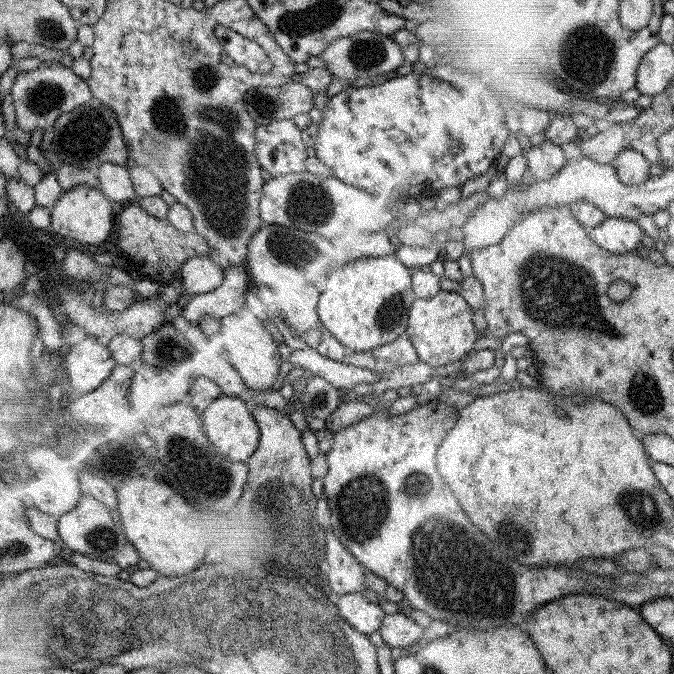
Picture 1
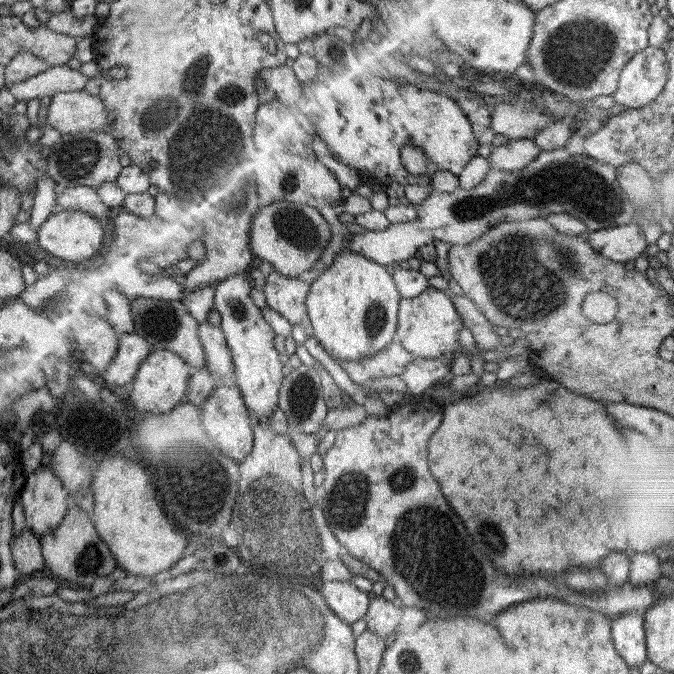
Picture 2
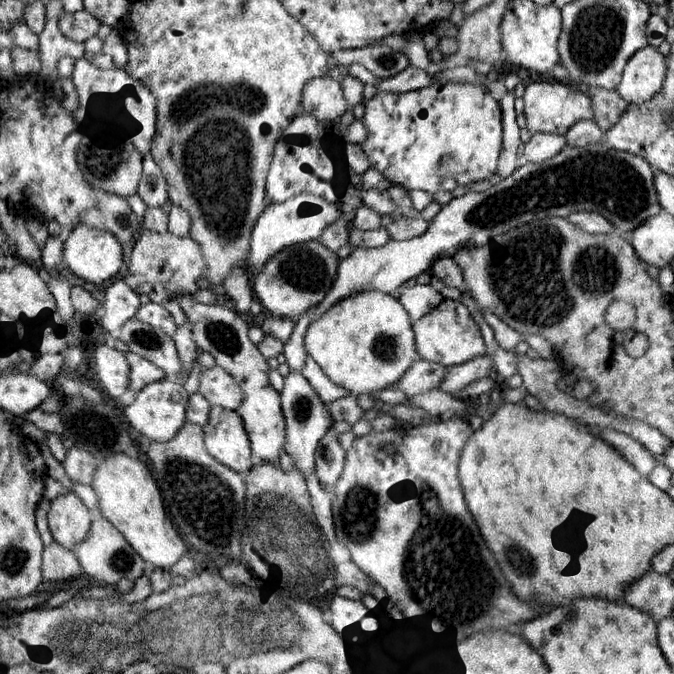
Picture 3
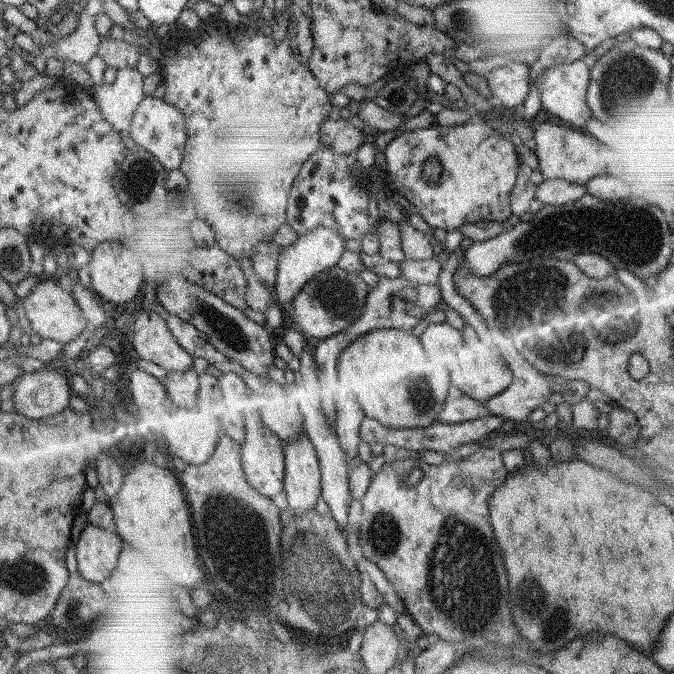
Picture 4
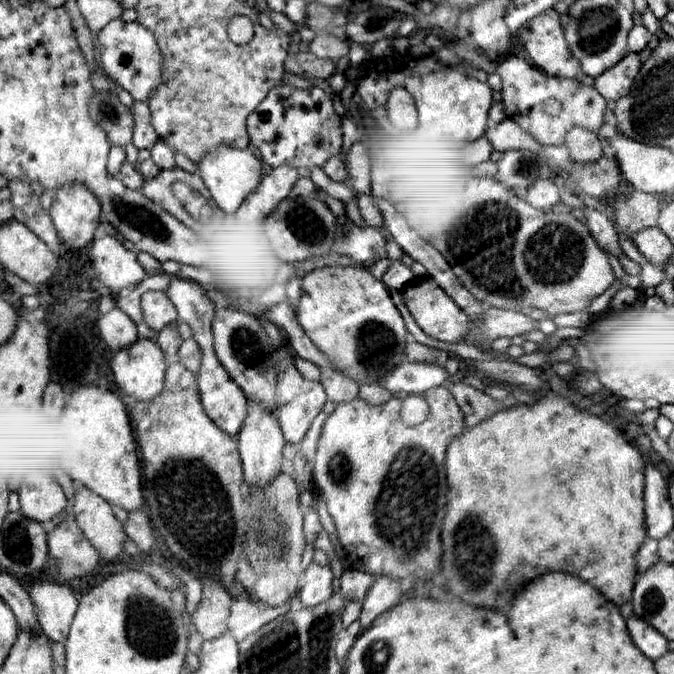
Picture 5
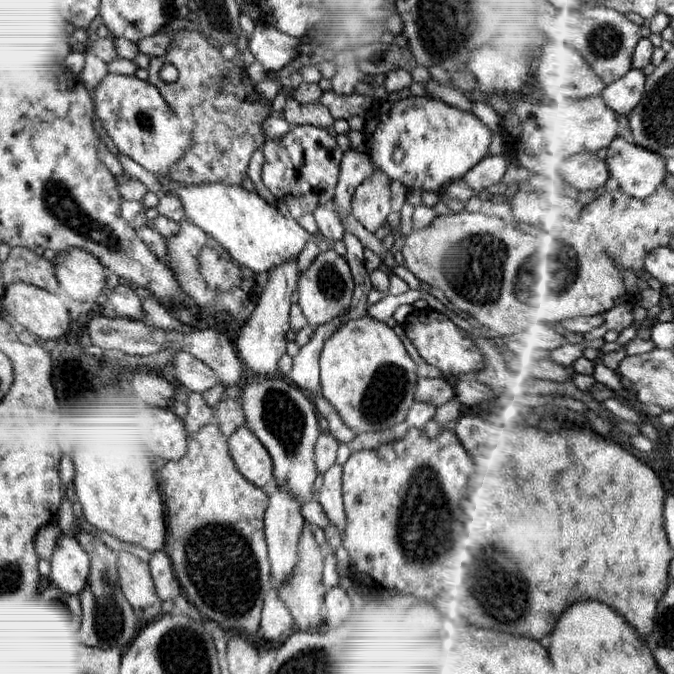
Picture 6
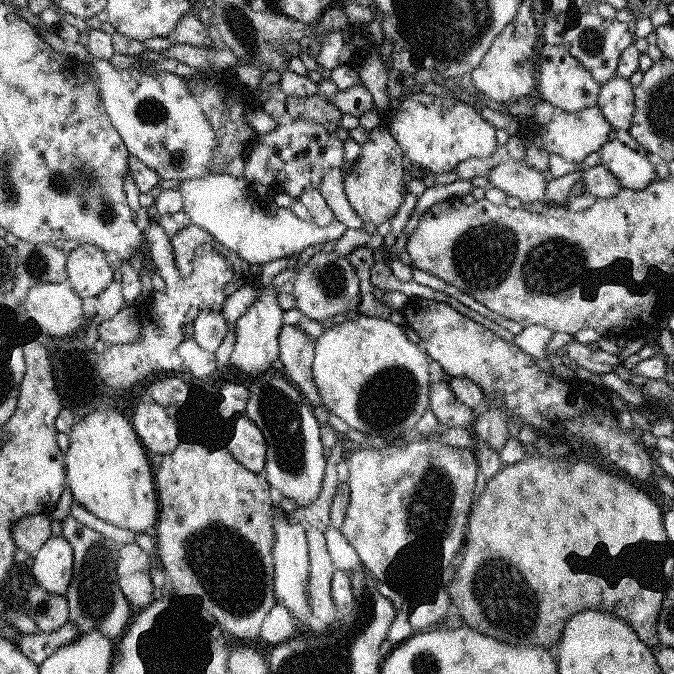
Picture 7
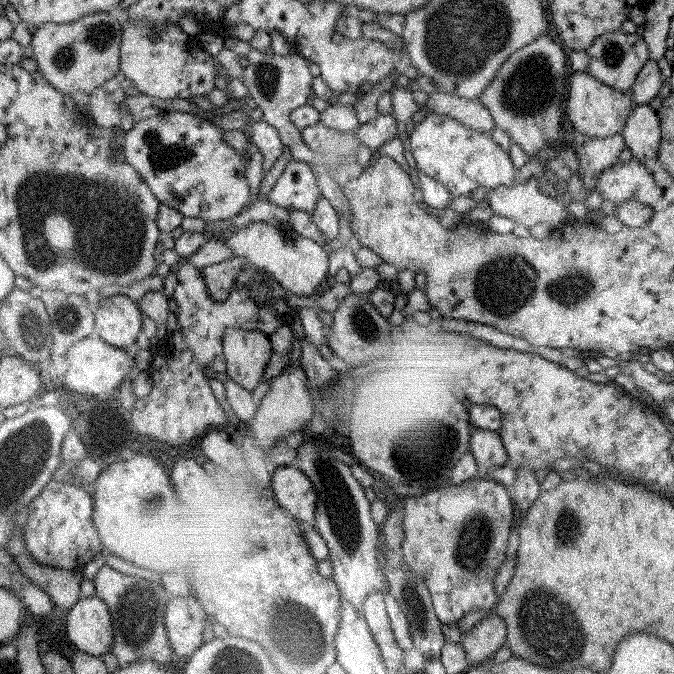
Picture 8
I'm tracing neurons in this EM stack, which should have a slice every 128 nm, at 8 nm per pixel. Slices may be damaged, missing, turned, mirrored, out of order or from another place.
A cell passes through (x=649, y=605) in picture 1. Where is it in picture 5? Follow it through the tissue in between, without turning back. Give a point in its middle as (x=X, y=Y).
(x=650, y=641)

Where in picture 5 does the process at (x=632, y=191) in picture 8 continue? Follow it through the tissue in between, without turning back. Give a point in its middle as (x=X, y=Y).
(x=651, y=170)

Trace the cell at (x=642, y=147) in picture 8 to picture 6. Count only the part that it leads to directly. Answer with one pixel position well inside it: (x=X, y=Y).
(x=624, y=96)

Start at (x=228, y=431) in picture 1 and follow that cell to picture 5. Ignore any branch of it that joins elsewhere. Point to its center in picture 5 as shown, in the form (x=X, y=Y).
(x=226, y=404)

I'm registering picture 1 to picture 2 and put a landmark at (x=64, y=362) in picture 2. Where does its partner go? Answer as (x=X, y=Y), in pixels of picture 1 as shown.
(x=58, y=390)

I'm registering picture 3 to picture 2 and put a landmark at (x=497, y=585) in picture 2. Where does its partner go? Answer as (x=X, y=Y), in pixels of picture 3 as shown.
(x=526, y=596)

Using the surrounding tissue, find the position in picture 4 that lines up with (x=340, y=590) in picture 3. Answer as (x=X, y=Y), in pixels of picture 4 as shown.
(x=367, y=617)

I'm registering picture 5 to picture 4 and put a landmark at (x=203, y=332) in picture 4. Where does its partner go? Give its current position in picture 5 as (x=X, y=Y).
(x=164, y=255)

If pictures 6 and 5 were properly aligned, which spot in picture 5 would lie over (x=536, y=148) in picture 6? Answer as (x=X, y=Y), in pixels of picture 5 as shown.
(x=535, y=119)

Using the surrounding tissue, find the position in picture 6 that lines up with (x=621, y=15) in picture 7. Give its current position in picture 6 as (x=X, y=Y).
(x=633, y=12)

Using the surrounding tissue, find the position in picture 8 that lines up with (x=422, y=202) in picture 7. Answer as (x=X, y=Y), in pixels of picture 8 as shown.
(x=441, y=234)

